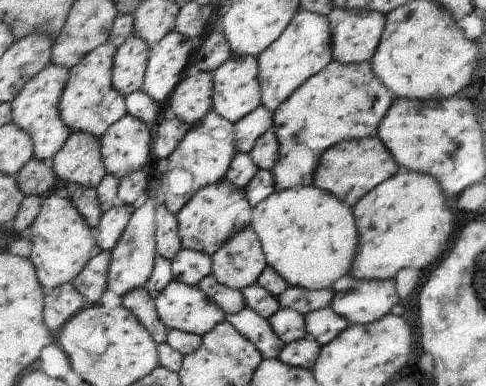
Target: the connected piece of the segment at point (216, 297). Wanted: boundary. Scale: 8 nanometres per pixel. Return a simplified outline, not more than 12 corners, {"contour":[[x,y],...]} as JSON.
{"contour":[[213,275],[198,287],[226,314],[248,307],[241,290],[221,285]]}

